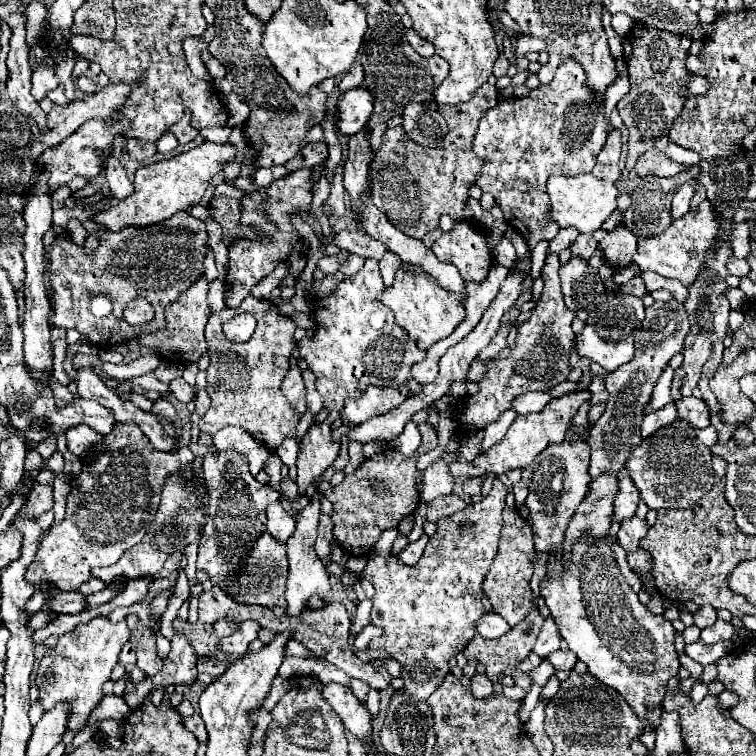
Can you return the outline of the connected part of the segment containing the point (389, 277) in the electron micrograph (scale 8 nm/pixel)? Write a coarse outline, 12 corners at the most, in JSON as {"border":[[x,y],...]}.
{"border":[[387,250],[379,260],[383,284],[391,286],[401,266],[399,256]]}

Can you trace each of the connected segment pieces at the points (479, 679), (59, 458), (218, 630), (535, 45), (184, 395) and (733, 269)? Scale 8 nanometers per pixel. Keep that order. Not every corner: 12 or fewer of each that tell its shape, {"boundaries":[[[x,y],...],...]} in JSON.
{"boundaries":[[[487,674],[471,678],[471,692],[475,698],[487,698],[493,684]],[[56,451],[44,461],[42,470],[63,474],[64,457]],[[219,620],[213,624],[219,638],[231,636],[239,624],[231,620]],[[529,35],[517,39],[516,56],[546,50],[543,40]],[[183,378],[169,382],[169,390],[179,402],[187,404],[195,398]],[[727,258],[727,270],[737,278],[749,272],[747,260]]]}

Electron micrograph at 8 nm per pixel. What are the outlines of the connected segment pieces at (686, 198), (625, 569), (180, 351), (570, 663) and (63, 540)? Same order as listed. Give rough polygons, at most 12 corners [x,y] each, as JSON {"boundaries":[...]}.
{"boundaries":[[[689,184],[675,192],[671,216],[681,218],[689,212],[695,188]],[[619,544],[611,546],[617,566],[633,592],[643,590],[643,578],[629,568]],[[207,280],[165,308],[141,346],[187,366],[207,352]],[[557,650],[545,660],[555,672],[571,670],[577,662],[573,652]],[[117,424],[25,572],[73,592],[145,536],[187,446]]]}

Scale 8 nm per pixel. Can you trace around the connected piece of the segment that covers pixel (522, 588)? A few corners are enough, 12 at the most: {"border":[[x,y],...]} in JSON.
{"border":[[515,508],[503,510],[497,556],[483,592],[509,626],[533,602],[533,534]]}

